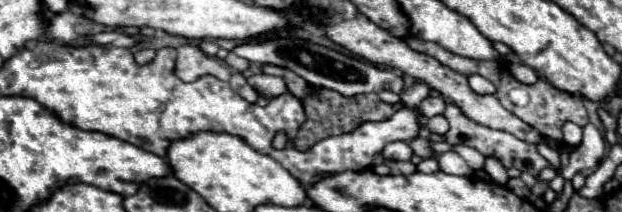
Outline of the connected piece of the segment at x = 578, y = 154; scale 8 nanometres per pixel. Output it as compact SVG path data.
M587 123L583 127L583 141L581 145L571 153L571 161L567 169L561 169L561 175L565 179L571 179L577 171L583 169L595 169L605 155L605 139L599 133L597 127Z

